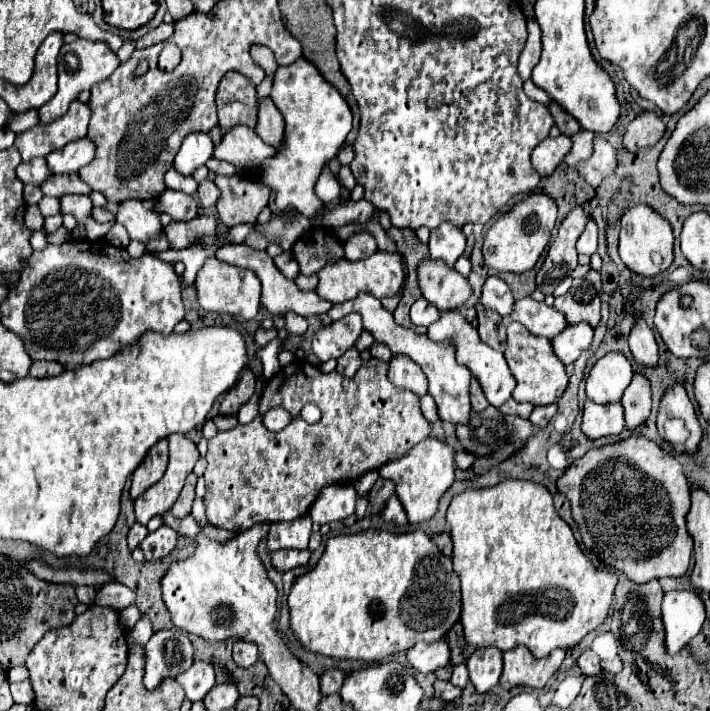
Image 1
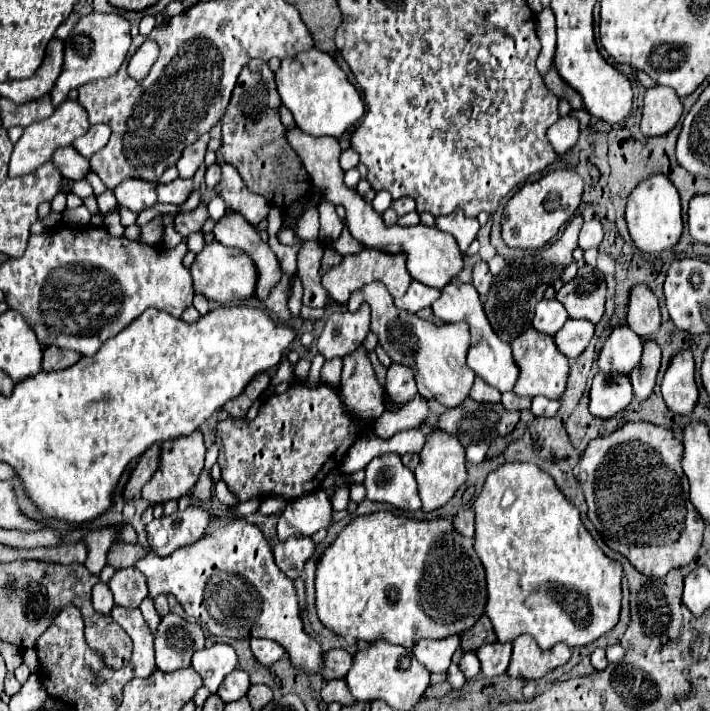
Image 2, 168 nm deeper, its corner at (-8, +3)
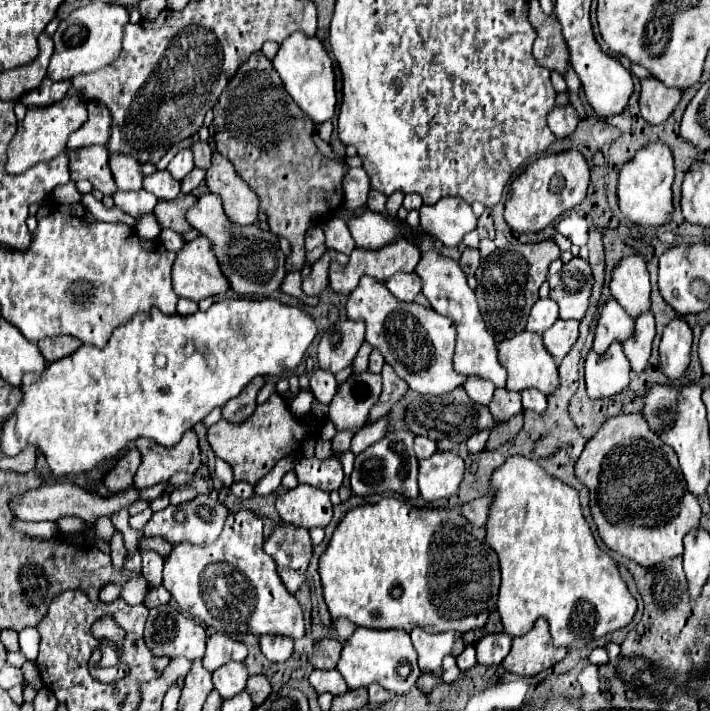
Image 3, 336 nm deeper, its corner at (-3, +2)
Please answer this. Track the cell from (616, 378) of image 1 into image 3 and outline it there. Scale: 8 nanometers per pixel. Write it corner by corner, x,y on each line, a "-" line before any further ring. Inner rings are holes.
608,300
602,308
596,336
594,336
594,352
604,354
612,342
624,344
634,336
634,320
622,312
622,306
616,300

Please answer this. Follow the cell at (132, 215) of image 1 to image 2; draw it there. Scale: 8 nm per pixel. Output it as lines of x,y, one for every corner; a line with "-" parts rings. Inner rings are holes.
123,179
123,183
119,183
119,187
113,189
113,193
119,205
135,213
141,213
143,209
157,203
155,183
147,183
145,179

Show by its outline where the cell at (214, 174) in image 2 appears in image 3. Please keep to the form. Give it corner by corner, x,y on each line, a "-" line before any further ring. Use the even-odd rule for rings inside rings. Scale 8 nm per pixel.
194,142
192,144
192,152
194,152
194,164
196,164
196,168
208,170
212,166
210,144
206,144
206,142

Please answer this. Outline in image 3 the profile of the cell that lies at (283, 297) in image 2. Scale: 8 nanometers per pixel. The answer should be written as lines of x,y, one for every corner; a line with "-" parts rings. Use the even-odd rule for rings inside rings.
262,54
250,56
242,68
230,78
228,86
222,90
222,96
218,104
214,106
214,122
212,122
216,134
214,142
218,152
232,160
236,172
242,176
242,180
258,194
260,198
260,212
268,216
270,232
284,236
290,242
290,254
286,256
286,272
300,270
306,262
306,250
304,250
304,234
310,226
310,220
314,216
328,218
336,212
336,208
342,204
342,176
344,166
340,162
324,158
314,142
312,132
314,124
306,122
306,116
302,116
302,110
286,96
278,72
274,72
272,62

